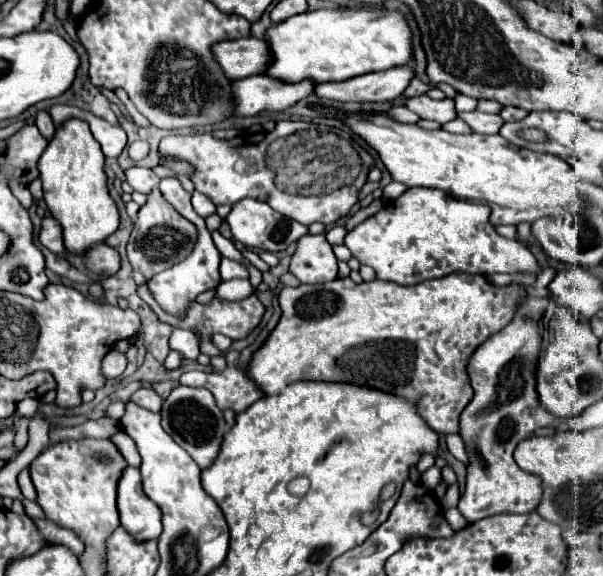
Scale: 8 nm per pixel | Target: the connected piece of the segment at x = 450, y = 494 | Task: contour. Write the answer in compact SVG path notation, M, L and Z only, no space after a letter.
M452 484L452 486L448 486L446 496L444 496L444 500L440 500L440 504L442 504L442 508L450 508L450 506L456 506L458 504L458 498L460 498L458 484Z

